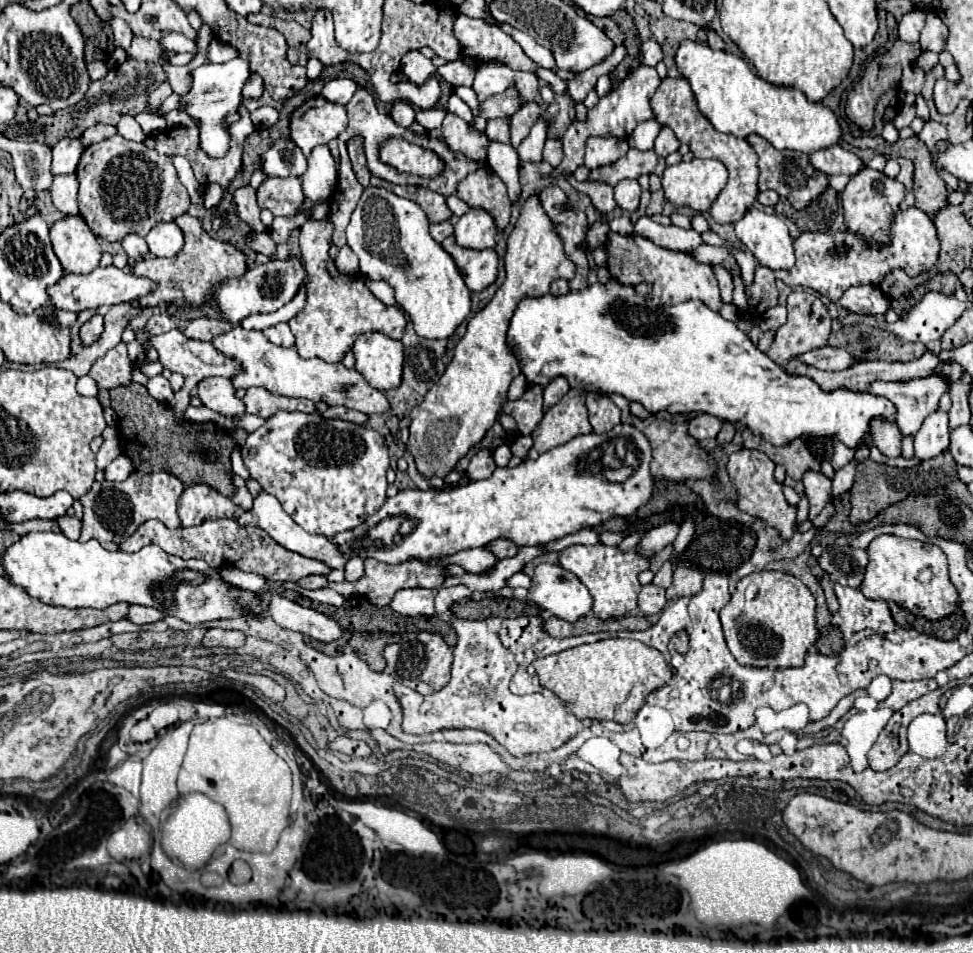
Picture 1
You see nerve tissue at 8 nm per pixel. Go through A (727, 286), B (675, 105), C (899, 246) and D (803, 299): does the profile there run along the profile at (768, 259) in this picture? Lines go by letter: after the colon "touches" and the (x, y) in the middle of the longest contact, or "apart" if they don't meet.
A: apart
B: touches (742, 216)
C: touches (782, 269)
D: apart

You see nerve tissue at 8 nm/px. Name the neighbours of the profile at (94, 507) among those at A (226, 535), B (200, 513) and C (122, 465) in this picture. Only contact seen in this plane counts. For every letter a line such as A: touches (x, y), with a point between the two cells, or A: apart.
A: touches (143, 523)
B: touches (176, 506)
C: touches (119, 481)

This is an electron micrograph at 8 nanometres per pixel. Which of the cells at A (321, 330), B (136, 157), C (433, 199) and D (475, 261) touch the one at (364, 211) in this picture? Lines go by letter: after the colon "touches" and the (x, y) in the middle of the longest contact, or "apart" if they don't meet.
A: touches (401, 310)
B: apart
C: touches (414, 201)
D: touches (456, 267)

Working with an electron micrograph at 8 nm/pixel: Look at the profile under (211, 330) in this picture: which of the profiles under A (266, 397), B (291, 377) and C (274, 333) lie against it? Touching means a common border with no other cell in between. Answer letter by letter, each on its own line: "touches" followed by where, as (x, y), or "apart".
A: apart
B: touches (223, 333)
C: apart

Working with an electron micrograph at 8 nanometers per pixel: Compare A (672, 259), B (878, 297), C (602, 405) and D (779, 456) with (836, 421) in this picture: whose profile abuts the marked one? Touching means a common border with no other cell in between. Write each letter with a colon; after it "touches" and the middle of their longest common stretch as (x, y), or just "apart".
A: touches (683, 301)
B: apart
C: touches (597, 392)
D: touches (768, 440)

